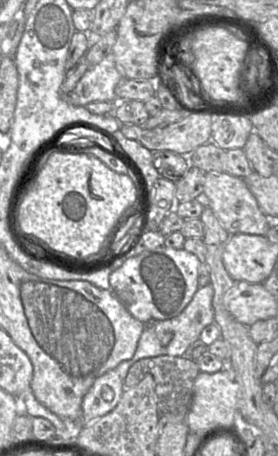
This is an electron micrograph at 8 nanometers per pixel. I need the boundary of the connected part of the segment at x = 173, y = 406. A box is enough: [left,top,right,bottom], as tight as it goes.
[125,355,200,421]

